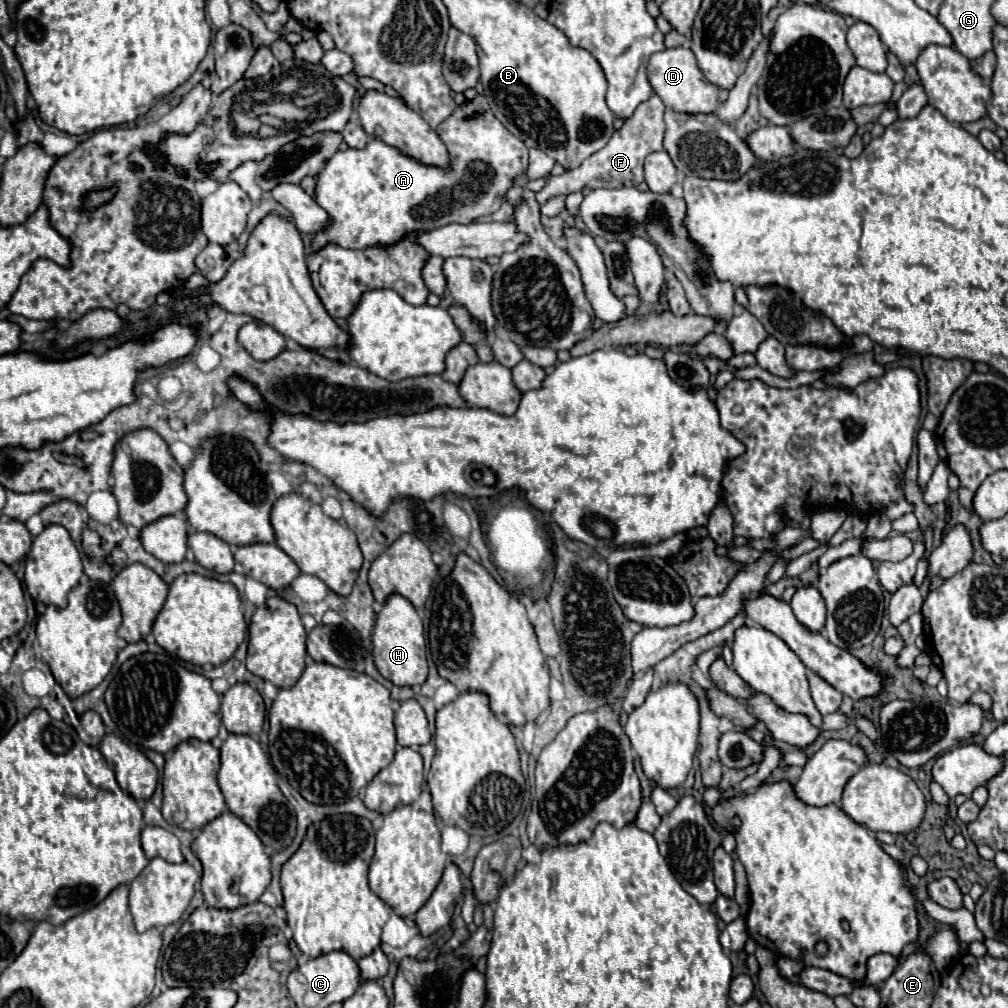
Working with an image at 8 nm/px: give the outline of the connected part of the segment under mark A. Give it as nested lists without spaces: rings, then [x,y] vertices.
[[[476,95],[472,101],[460,105],[448,119],[444,119],[436,127],[436,133],[448,149],[450,155],[448,169],[424,165],[418,159],[400,153],[396,147],[386,145],[380,139],[370,139],[364,149],[338,151],[318,175],[316,201],[330,213],[332,221],[324,231],[316,233],[312,241],[312,251],[320,249],[330,241],[346,249],[392,245],[398,243],[410,231],[430,231],[450,223],[472,223],[484,215],[492,215],[494,211],[498,211],[502,205],[502,197],[512,187],[514,179],[526,171],[528,165],[526,145],[494,117],[484,95]]]

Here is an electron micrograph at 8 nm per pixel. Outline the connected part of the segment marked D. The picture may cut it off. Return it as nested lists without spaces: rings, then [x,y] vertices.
[[[674,47],[654,53],[648,61],[648,81],[654,91],[662,97],[664,105],[672,111],[680,113],[714,113],[718,107],[718,91],[720,87],[706,81],[702,71],[696,65],[696,57],[690,47]]]

